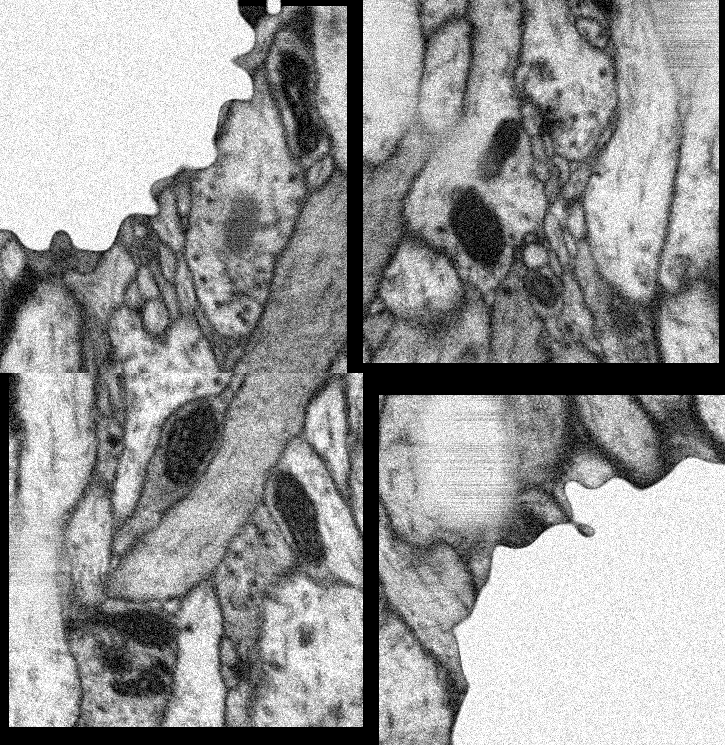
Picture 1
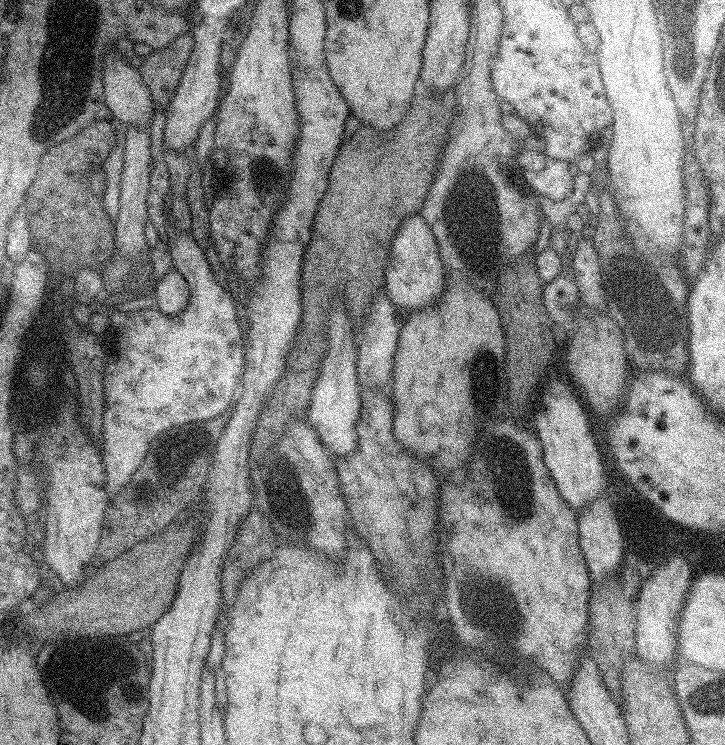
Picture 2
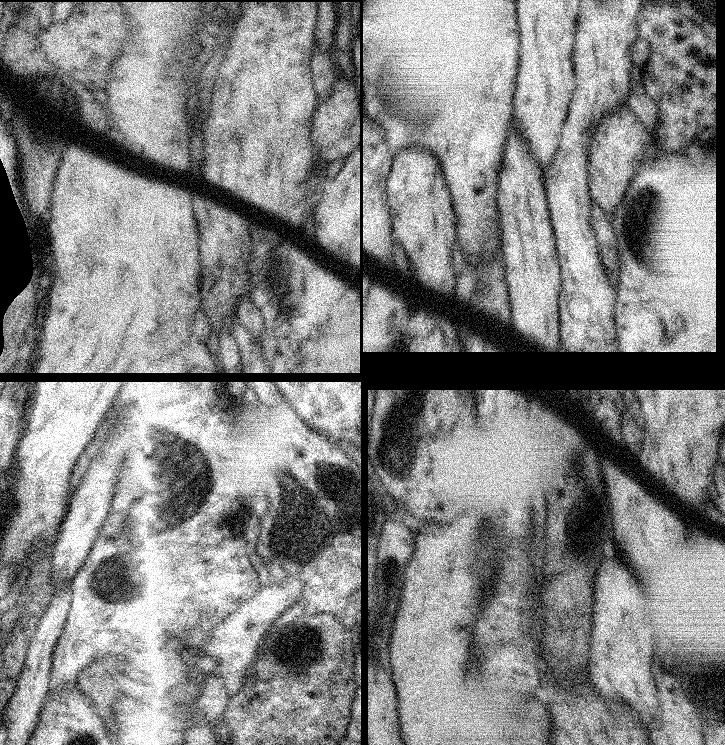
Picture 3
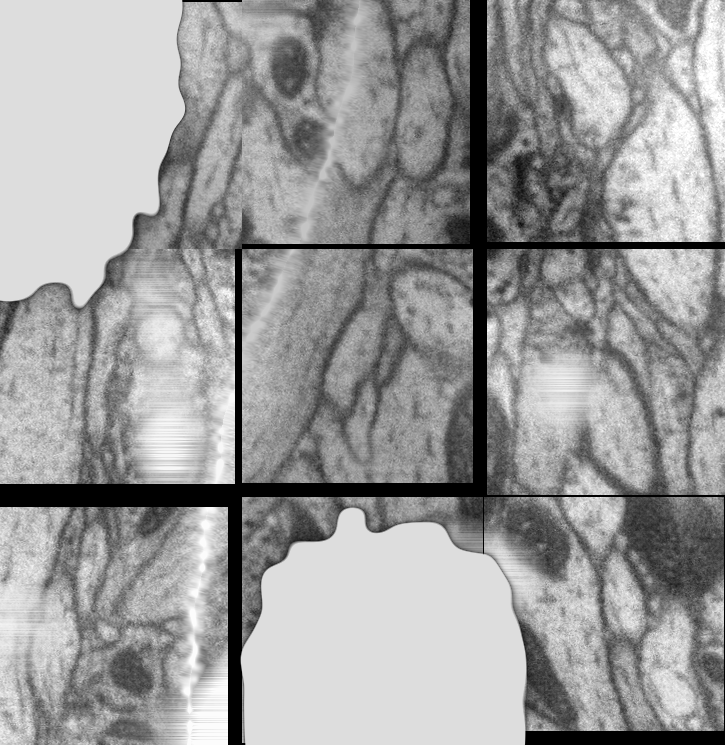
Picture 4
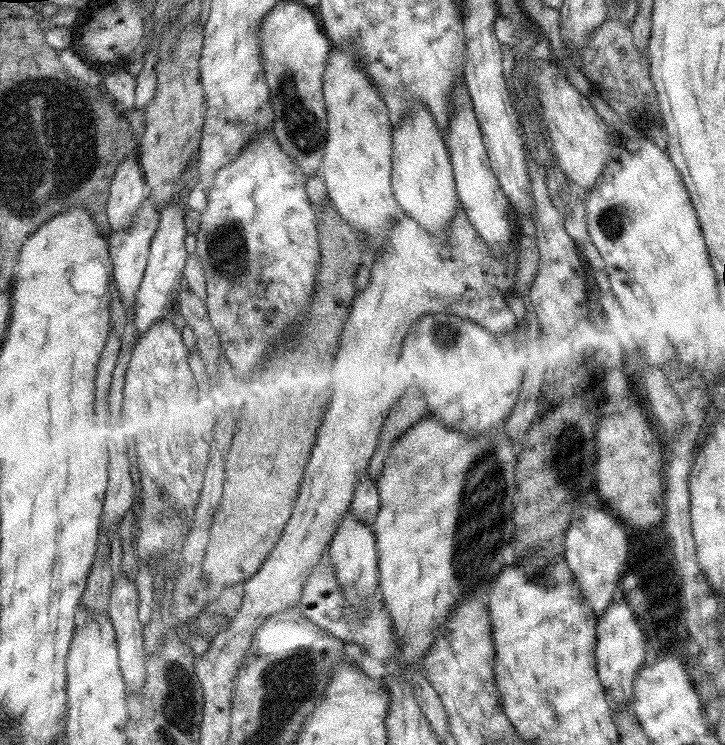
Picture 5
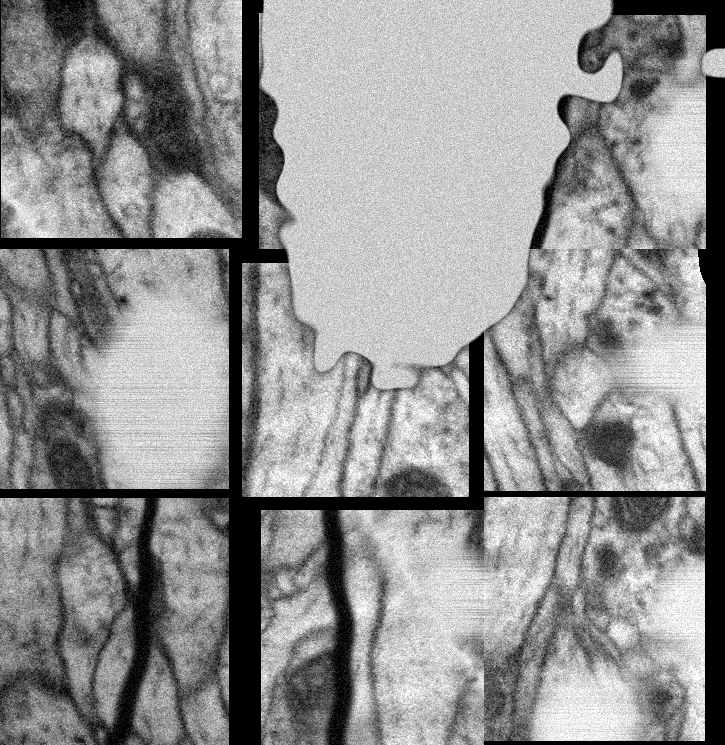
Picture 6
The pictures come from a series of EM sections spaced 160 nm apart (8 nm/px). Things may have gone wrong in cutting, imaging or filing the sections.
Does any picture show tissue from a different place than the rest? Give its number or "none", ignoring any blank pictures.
none

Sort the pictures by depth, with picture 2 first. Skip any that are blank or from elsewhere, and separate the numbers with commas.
2, 1, 4, 5, 6, 3

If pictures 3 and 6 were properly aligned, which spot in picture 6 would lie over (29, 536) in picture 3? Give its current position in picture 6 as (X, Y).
(530, 510)

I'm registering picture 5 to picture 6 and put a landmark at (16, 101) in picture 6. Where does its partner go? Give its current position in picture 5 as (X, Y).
(527, 594)

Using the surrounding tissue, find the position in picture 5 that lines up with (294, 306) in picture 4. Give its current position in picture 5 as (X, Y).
(285, 329)

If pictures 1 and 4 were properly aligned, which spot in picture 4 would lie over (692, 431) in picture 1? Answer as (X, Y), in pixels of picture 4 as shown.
(679, 403)

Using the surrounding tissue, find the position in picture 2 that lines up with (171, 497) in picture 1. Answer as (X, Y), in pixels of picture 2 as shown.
(159, 515)

